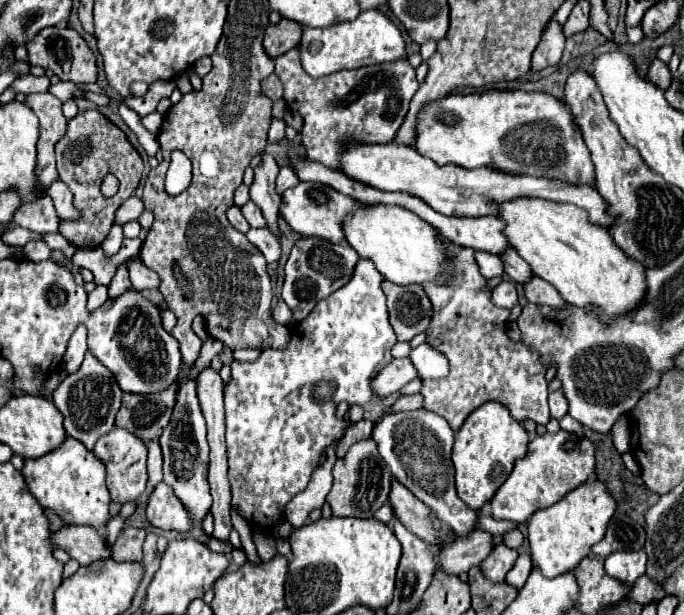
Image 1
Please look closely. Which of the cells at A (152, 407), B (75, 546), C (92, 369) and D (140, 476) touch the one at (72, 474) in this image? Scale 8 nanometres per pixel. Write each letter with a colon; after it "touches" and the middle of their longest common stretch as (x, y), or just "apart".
A: apart
B: touches (84, 525)
C: touches (80, 442)
D: touches (105, 473)

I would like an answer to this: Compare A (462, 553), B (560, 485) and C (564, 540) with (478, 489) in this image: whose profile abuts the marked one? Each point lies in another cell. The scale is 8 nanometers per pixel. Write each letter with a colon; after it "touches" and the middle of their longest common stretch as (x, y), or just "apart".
A: apart
B: touches (511, 470)
C: apart

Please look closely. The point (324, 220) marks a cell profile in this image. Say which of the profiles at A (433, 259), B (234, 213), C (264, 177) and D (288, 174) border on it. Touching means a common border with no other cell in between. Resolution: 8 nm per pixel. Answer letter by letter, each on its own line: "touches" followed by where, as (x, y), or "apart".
A: touches (347, 216)
B: apart
C: touches (279, 207)
D: touches (290, 187)

